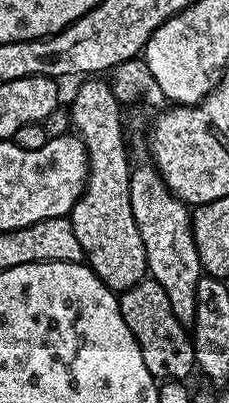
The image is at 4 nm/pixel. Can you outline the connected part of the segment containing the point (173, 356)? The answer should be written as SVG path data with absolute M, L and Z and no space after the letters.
M146 276L139 280L139 284L120 291L119 301L123 320L127 320L127 328L131 328L131 336L135 336L139 352L143 352L143 364L147 364L147 372L151 372L151 376L158 380L188 379L188 374L194 373L197 365L193 339L179 316L175 316L162 286Z

